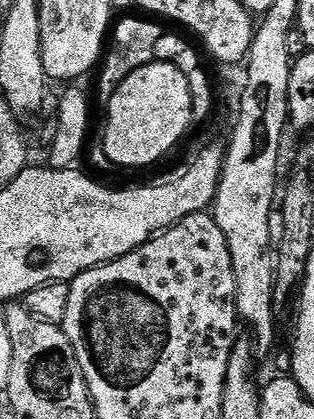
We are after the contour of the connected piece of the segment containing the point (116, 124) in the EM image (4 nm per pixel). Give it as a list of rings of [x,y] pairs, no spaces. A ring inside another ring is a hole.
[[[155,59],[151,64],[142,66],[114,90],[110,102],[106,106],[108,125],[104,128],[104,152],[112,164],[120,168],[148,168],[156,164],[184,135],[192,123],[192,95],[186,82],[186,74],[178,70],[166,60]]]

